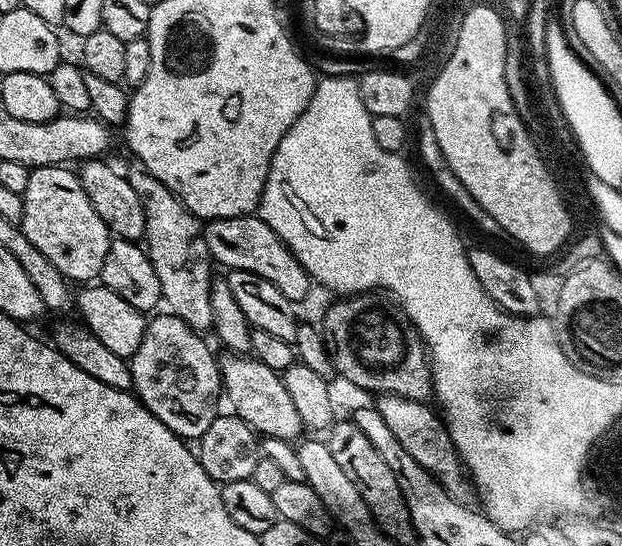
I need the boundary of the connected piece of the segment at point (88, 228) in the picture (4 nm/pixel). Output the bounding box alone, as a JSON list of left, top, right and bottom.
[20,164,112,283]

